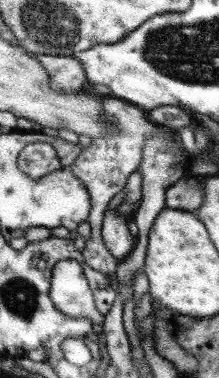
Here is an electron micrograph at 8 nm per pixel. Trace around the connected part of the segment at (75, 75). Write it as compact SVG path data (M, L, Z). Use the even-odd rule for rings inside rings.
M26 52L27 56L37 60L47 72L49 84L59 92L79 92L85 81L82 65L70 56L53 56L51 54L37 55Z

